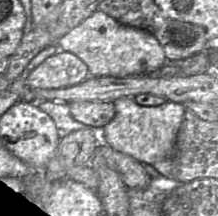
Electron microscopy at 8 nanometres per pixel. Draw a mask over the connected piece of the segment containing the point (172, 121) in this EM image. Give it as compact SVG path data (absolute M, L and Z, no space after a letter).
M120 98L113 104L115 116L100 130L102 143L133 157L141 164L153 166L164 177L174 179L173 155L176 137L185 113L184 106L167 101L159 106L144 107L139 106L134 98Z

